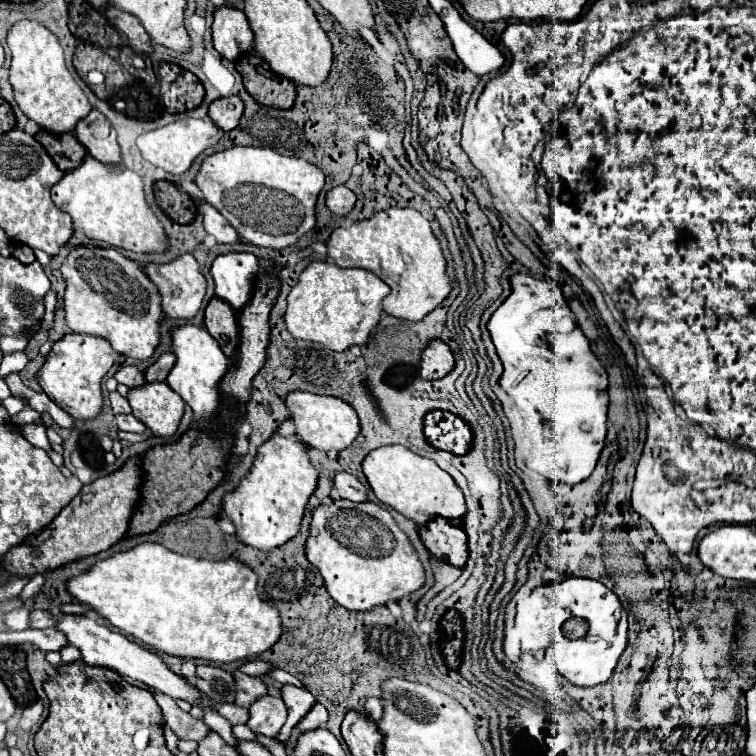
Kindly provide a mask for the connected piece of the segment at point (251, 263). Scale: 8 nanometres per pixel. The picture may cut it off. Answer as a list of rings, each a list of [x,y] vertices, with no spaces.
[[[223,253],[211,265],[215,295],[227,301],[235,311],[243,309],[253,291],[253,279],[265,265],[251,253]]]

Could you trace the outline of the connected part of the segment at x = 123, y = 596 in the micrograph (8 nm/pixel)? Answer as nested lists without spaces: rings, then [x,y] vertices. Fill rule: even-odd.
[[[139,543],[133,549],[115,553],[107,559],[97,561],[91,569],[65,581],[67,593],[71,593],[83,605],[95,609],[103,619],[121,629],[123,635],[131,635],[151,649],[179,655],[187,659],[207,659],[231,663],[245,659],[249,655],[259,655],[267,651],[281,635],[281,621],[275,607],[261,601],[257,595],[257,575],[237,563],[227,561],[207,561],[189,555],[179,555],[157,543]]]

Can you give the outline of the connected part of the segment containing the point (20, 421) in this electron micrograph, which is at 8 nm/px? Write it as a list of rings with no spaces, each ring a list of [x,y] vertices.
[[[25,407],[19,415],[13,415],[11,421],[15,425],[25,425],[25,423],[39,423],[41,421],[41,415],[37,411],[33,411],[31,407]]]

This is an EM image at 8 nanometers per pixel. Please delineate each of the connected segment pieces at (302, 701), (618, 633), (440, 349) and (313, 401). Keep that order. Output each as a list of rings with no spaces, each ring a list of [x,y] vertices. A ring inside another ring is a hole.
[[[283,683],[281,699],[283,699],[283,703],[287,705],[287,711],[289,711],[287,723],[281,729],[281,737],[277,737],[283,743],[283,741],[289,739],[291,729],[299,723],[299,719],[309,711],[309,707],[313,707],[315,699],[307,689],[301,689],[301,687],[295,687],[295,685],[289,685],[289,683]]]
[[[569,577],[559,583],[545,583],[533,589],[525,601],[517,603],[515,609],[517,629],[529,631],[529,627],[533,627],[535,623],[535,617],[551,627],[551,643],[547,651],[555,661],[559,673],[569,683],[577,687],[595,687],[611,677],[617,659],[627,645],[627,613],[623,611],[617,595],[603,583],[581,577]],[[571,617],[581,617],[587,623],[587,635],[583,639],[571,641],[563,637],[561,627]]]
[[[431,339],[421,353],[421,377],[423,379],[441,379],[455,365],[449,345],[441,339]]]
[[[293,391],[287,395],[285,405],[289,409],[289,417],[295,423],[295,433],[297,437],[313,449],[321,451],[341,451],[353,443],[359,431],[359,419],[353,411],[351,405],[337,397],[327,397],[327,395],[315,395],[307,391]]]

